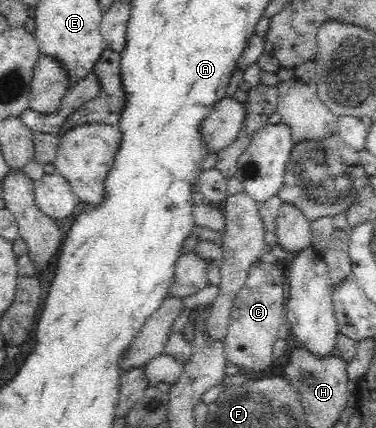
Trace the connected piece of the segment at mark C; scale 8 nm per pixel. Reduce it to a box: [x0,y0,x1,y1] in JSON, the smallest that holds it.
[223,261,288,373]

